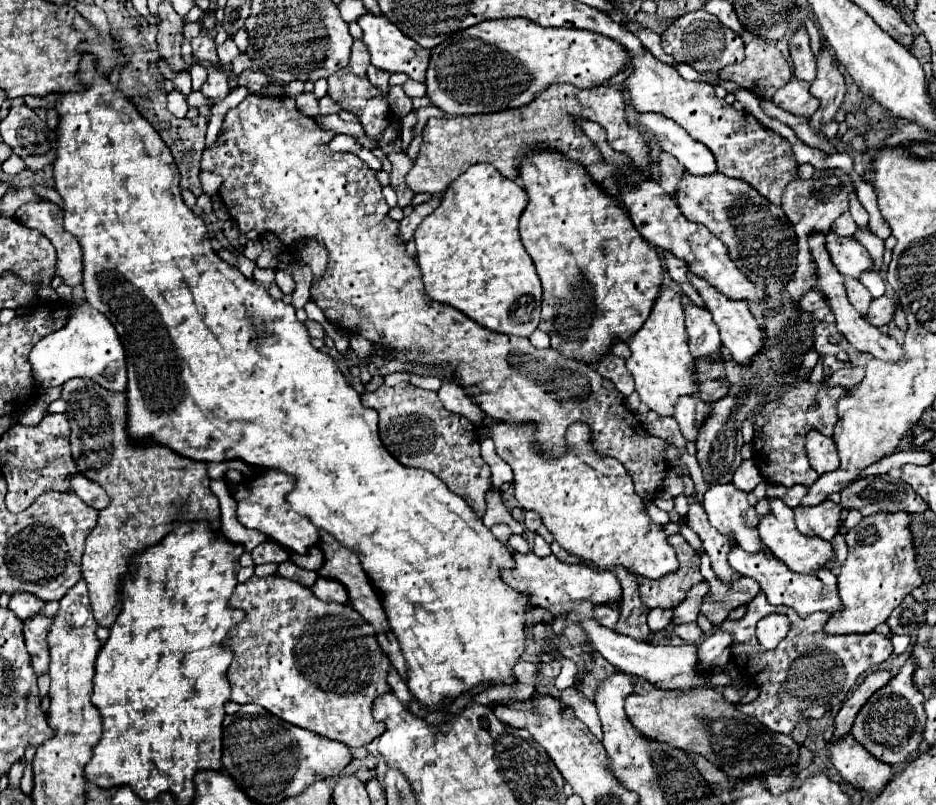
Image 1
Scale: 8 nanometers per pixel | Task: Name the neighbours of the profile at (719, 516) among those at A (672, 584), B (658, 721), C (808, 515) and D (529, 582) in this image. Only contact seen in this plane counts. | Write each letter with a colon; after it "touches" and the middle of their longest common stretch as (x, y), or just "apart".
A: apart
B: apart
C: apart
D: apart

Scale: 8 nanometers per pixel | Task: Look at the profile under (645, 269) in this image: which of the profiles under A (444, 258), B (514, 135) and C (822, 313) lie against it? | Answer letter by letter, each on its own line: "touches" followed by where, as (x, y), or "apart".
A: touches (526, 249)
B: touches (568, 158)
C: apart

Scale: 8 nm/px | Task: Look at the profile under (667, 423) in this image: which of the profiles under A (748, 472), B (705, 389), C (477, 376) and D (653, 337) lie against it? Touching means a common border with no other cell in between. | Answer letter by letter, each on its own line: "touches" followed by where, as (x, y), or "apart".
A: apart
B: apart
C: touches (652, 434)
D: touches (660, 414)

